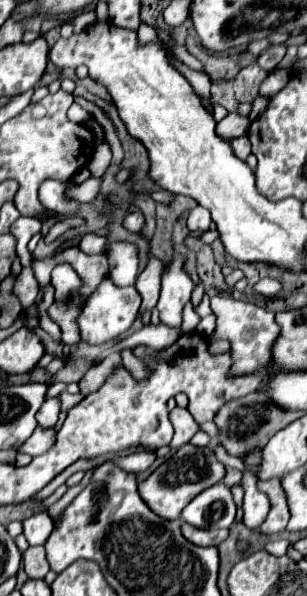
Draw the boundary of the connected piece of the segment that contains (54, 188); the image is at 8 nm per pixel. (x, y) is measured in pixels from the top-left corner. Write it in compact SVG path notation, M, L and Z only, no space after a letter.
M44 180L38 188L38 200L42 204L42 208L46 210L56 210L58 214L66 214L70 210L76 210L78 204L66 200L64 192L66 192L66 182L60 180Z

